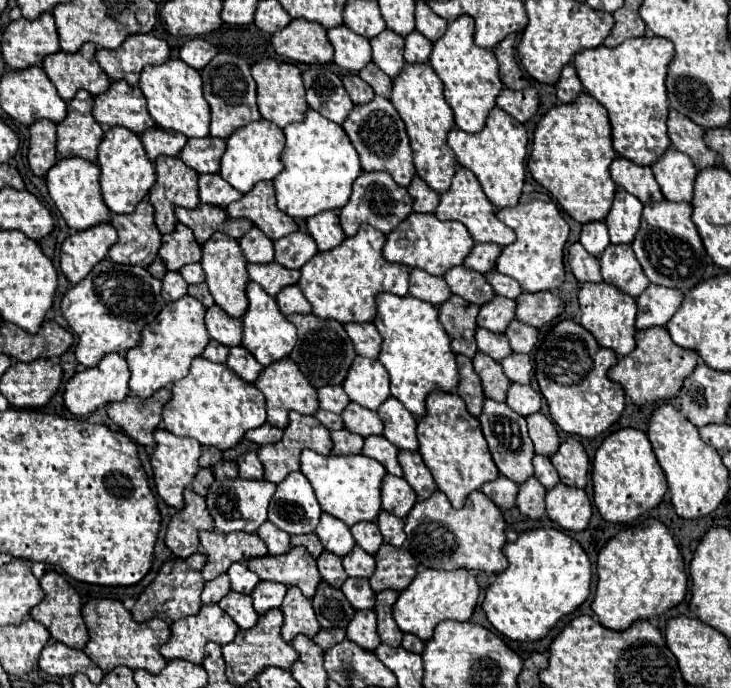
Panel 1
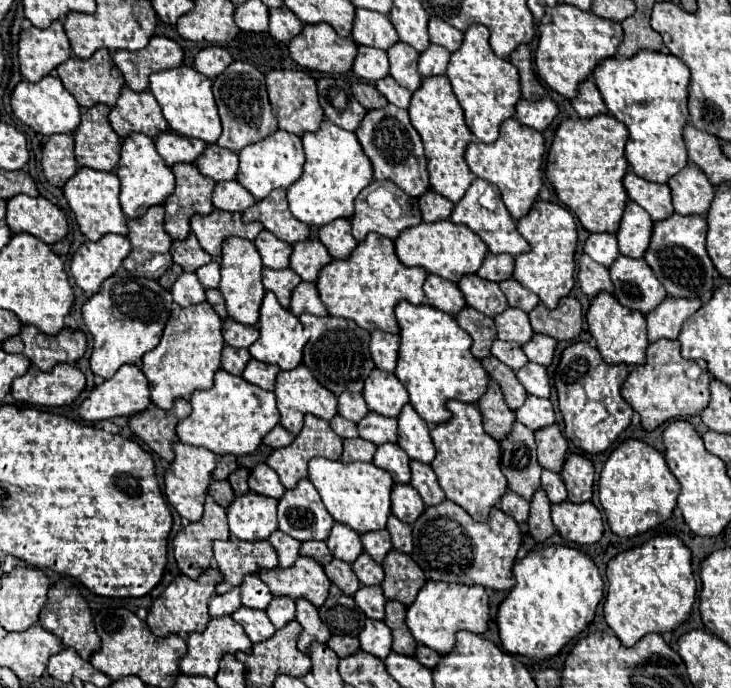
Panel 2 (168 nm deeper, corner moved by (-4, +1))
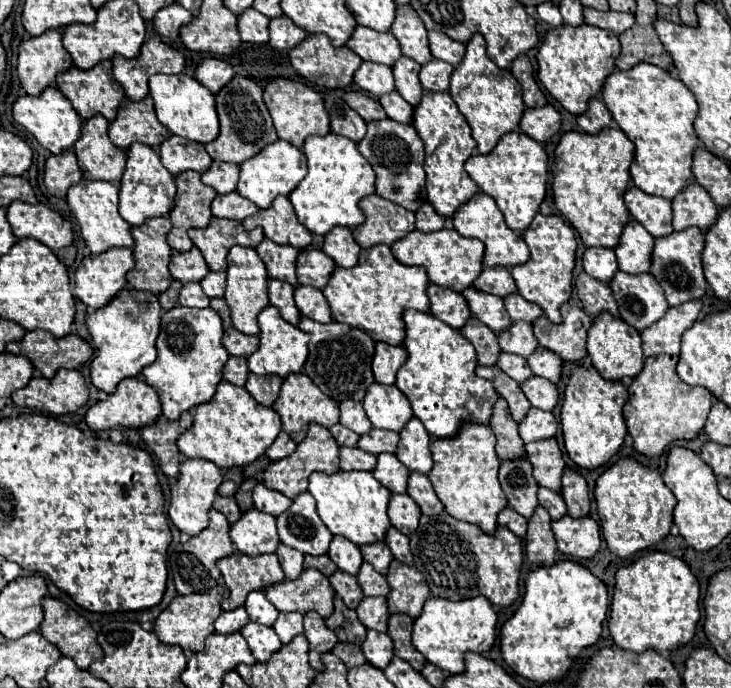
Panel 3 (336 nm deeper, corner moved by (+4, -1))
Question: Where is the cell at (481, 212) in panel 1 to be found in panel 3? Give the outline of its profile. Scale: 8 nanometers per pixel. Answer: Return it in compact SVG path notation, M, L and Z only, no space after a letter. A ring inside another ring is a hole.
M478 194L476 198L470 198L464 206L460 206L460 210L452 218L452 224L458 230L458 234L470 236L470 238L478 238L478 240L484 242L484 246L486 246L484 266L486 268L492 268L492 266L512 268L512 266L528 262L528 258L530 258L528 244L524 242L522 236L518 236L514 230L510 230L506 226L502 212L498 210L496 202L488 194Z

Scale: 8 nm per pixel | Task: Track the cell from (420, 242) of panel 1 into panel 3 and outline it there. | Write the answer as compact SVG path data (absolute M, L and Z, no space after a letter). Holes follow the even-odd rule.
M454 228L440 230L440 232L420 232L414 230L402 240L392 244L394 256L406 266L424 266L432 284L450 288L454 292L462 292L472 286L472 282L482 272L482 256L484 244L476 238L464 238Z

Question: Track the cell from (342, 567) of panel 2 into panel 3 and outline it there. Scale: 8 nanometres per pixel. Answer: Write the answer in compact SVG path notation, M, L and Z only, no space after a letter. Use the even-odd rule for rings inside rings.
M338 570L336 574L330 576L330 584L336 590L336 594L344 600L344 604L350 606L352 610L356 610L356 606L364 598L364 594L356 582L356 576L350 576L350 574L344 574L342 570Z

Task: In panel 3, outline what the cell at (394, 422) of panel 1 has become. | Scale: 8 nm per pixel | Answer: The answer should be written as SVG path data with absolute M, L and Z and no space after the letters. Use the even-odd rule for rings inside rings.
M412 418L400 432L400 444L396 450L398 460L412 472L428 474L432 468L430 434L418 418Z

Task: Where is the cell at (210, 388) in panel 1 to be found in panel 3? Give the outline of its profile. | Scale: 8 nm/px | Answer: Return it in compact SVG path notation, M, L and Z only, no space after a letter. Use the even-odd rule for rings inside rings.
M222 380L214 400L200 404L194 410L194 426L180 436L178 448L186 458L208 460L214 462L220 470L230 470L236 466L248 466L260 458L276 440L280 430L280 416L272 408L258 404L246 388L238 388Z

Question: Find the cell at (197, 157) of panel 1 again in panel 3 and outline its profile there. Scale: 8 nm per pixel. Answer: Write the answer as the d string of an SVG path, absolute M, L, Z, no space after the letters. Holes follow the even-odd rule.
M212 162L210 170L202 174L202 182L212 186L218 194L230 194L236 190L240 170L236 164L224 164L224 162Z

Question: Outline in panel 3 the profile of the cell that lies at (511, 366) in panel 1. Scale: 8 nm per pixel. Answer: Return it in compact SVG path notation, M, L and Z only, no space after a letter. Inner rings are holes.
M532 376L530 380L522 382L520 388L524 390L530 404L534 408L540 408L540 410L554 410L558 400L560 400L558 388L550 380L540 378L540 376Z

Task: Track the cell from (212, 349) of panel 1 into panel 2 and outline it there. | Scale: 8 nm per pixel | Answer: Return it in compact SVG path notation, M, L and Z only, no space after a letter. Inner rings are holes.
M224 346L222 368L224 368L226 372L240 376L248 360L250 360L250 352L248 352L248 350L236 350L236 348L232 348L232 346Z

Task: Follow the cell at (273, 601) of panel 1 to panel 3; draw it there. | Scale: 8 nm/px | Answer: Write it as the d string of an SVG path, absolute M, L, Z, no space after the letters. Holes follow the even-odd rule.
M280 614L276 624L274 624L274 630L278 634L278 638L282 640L282 644L288 644L292 642L294 636L298 634L304 634L304 626L302 626L302 614Z

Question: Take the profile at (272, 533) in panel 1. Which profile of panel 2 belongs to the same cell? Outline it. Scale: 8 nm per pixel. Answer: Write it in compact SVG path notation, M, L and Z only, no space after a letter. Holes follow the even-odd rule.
M276 530L272 532L272 536L268 538L270 544L274 546L274 550L278 552L278 560L280 560L280 566L282 568L288 568L296 562L296 558L300 556L298 550L300 550L300 542L298 540L292 540L288 534Z

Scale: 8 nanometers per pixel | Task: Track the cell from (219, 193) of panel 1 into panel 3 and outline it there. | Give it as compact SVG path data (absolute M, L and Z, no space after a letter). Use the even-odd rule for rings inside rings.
M230 192L230 194L218 194L212 202L212 214L216 218L228 218L228 220L244 220L252 214L256 214L258 208L254 206L254 202L242 198L238 192Z

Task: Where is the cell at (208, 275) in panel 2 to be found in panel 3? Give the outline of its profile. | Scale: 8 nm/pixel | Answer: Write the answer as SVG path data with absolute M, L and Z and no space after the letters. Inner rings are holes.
M210 272L200 284L202 284L206 296L210 296L210 298L224 296L224 272Z

